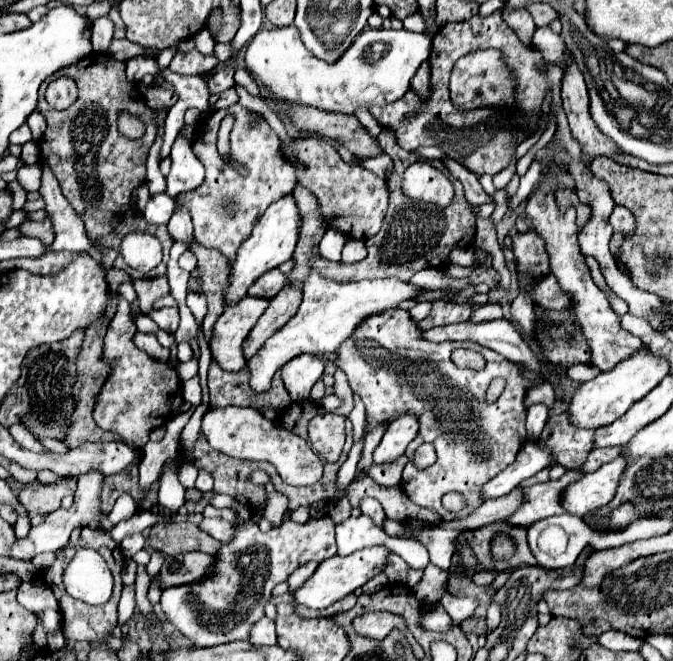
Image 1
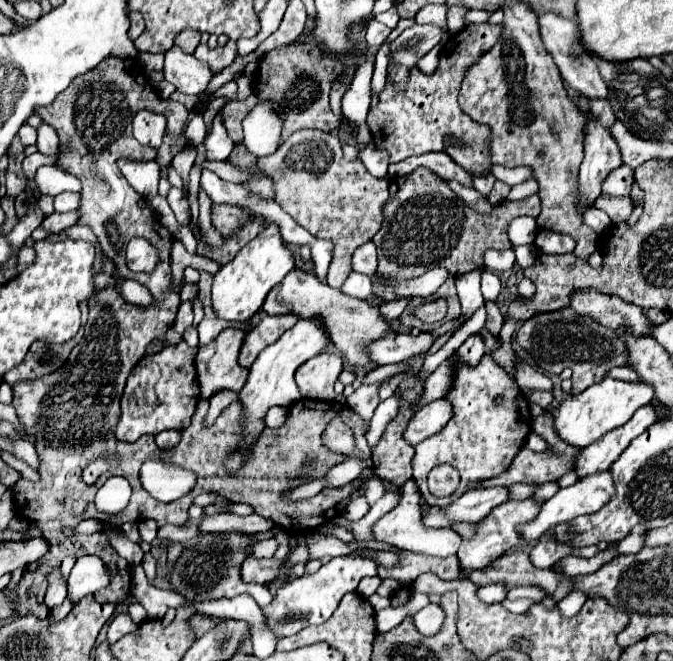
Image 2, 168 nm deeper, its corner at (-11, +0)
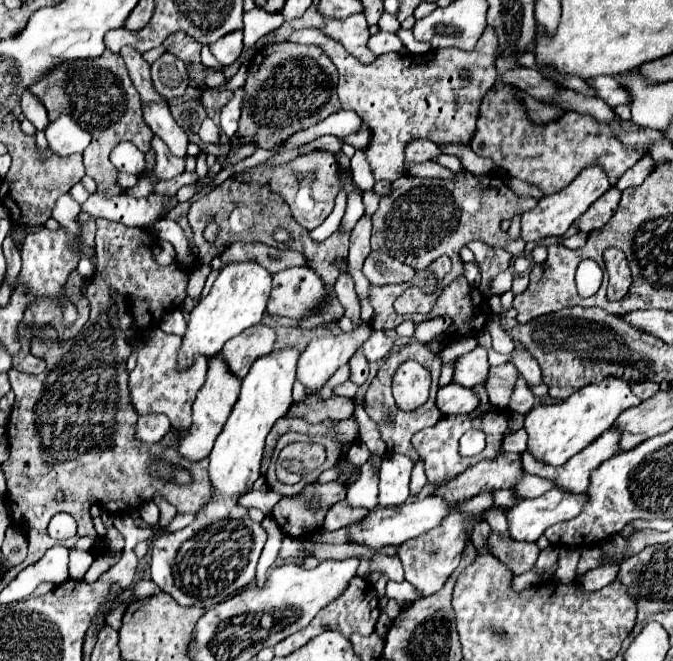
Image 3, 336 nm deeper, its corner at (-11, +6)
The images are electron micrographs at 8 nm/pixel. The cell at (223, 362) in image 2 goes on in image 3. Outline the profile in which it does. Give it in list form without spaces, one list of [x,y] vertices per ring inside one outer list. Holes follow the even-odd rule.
[[[219,353],[215,359],[207,359],[209,361],[209,369],[207,369],[207,379],[205,385],[199,389],[199,395],[193,403],[193,425],[189,435],[185,435],[179,443],[179,453],[191,461],[199,461],[203,457],[207,457],[213,449],[213,443],[217,439],[217,435],[221,433],[237,397],[239,397],[239,387],[241,387],[241,379],[237,375],[231,375],[227,363],[223,363],[223,355]]]

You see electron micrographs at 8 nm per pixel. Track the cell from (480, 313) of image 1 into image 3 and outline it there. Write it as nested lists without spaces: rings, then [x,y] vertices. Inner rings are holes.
[[[479,345],[473,351],[453,361],[453,381],[459,383],[461,387],[473,387],[477,383],[485,383],[487,371],[489,371],[487,351]]]

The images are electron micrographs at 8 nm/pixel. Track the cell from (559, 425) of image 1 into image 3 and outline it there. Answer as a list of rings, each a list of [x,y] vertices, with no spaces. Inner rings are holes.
[[[501,453],[497,459],[481,461],[453,481],[441,485],[435,495],[441,495],[449,503],[463,503],[473,495],[489,489],[511,489],[525,475],[519,453]]]

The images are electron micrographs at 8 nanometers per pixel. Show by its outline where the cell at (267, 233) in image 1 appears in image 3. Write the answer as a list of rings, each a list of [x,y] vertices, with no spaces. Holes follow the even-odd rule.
[[[249,259],[225,265],[219,271],[209,295],[203,297],[199,305],[191,311],[191,317],[187,321],[187,333],[183,337],[183,345],[179,351],[179,369],[189,367],[193,355],[197,353],[205,357],[219,353],[225,341],[239,335],[247,327],[257,325],[265,313],[269,293],[271,293],[271,273],[257,261]]]

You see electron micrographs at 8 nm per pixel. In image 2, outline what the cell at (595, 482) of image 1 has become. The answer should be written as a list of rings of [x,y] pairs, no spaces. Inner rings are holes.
[[[603,471],[603,473],[597,473],[597,475],[585,477],[585,479],[577,481],[577,483],[571,485],[571,487],[559,489],[551,499],[547,499],[547,501],[541,505],[541,509],[539,509],[539,513],[537,513],[537,517],[535,517],[533,521],[529,521],[529,523],[525,523],[525,525],[517,525],[515,531],[519,533],[519,537],[521,537],[523,541],[529,541],[529,543],[531,543],[531,541],[537,541],[543,533],[551,531],[551,529],[553,529],[555,525],[559,525],[559,523],[571,521],[571,519],[575,519],[575,517],[579,517],[579,515],[589,515],[589,513],[599,511],[599,509],[609,501],[609,497],[613,495],[613,491],[615,491],[615,487],[613,487],[613,481],[611,481],[609,471]]]

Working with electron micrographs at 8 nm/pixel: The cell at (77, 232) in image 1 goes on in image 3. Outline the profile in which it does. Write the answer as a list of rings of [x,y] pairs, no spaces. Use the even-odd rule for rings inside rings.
[[[29,91],[21,97],[21,109],[23,109],[23,115],[25,115],[39,131],[45,131],[45,129],[47,129],[47,125],[49,125],[47,111],[45,111],[43,103],[37,103],[37,97],[33,97]]]

